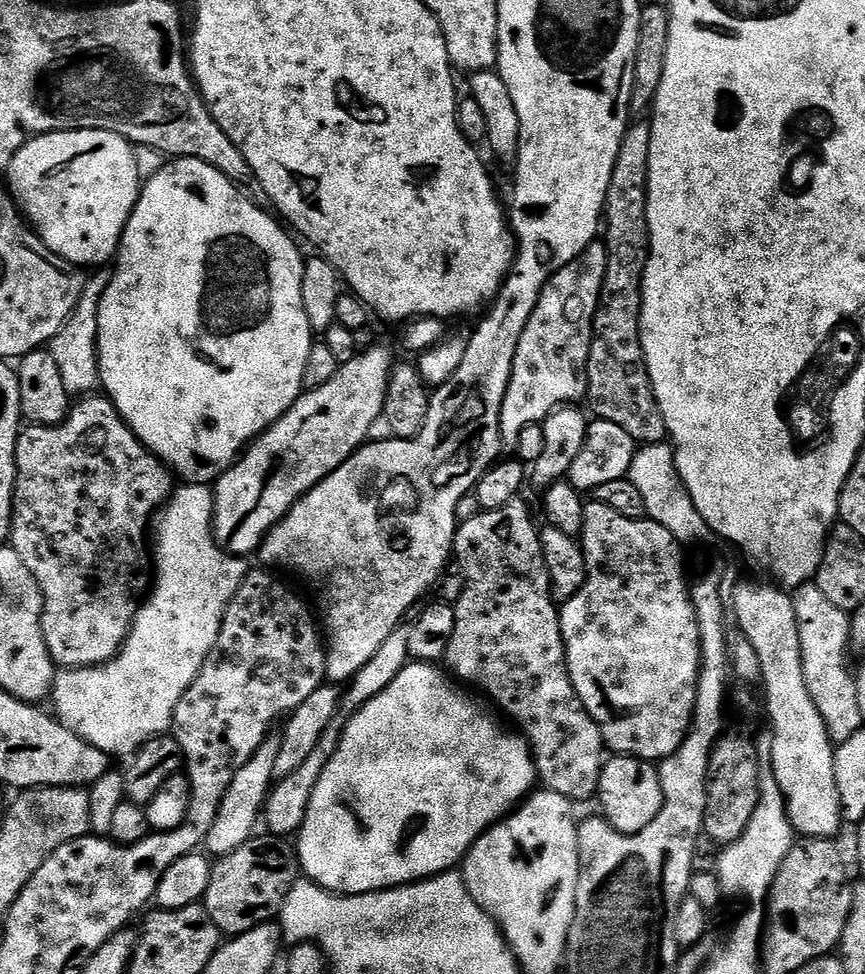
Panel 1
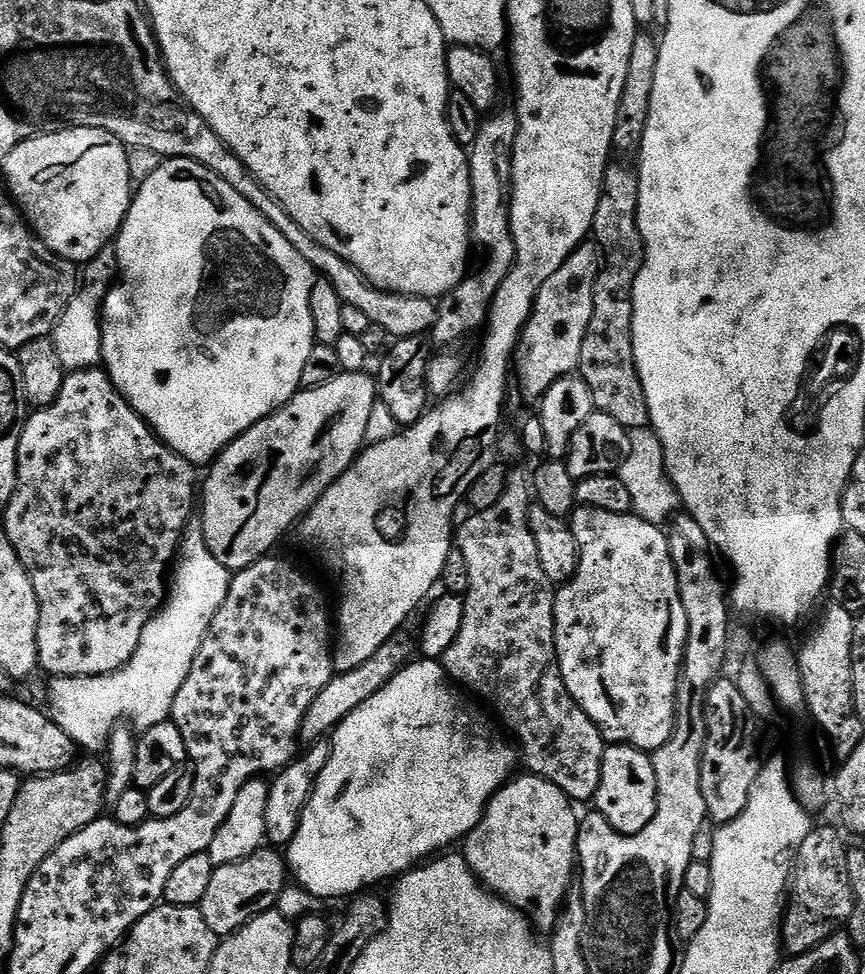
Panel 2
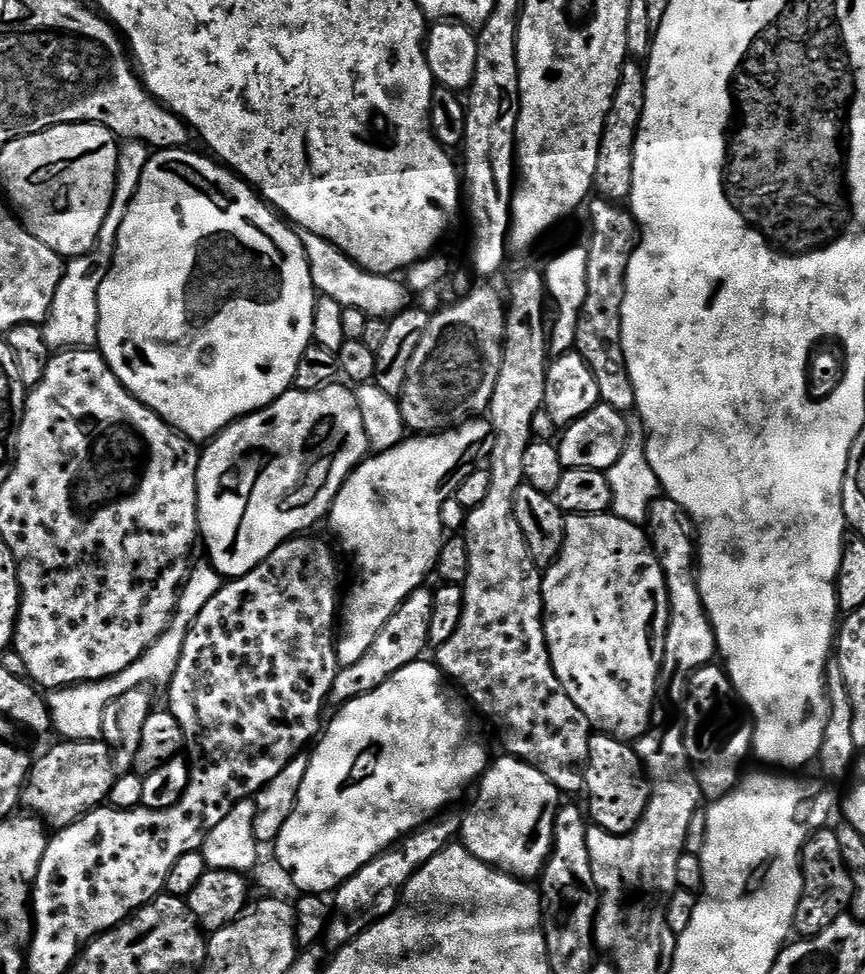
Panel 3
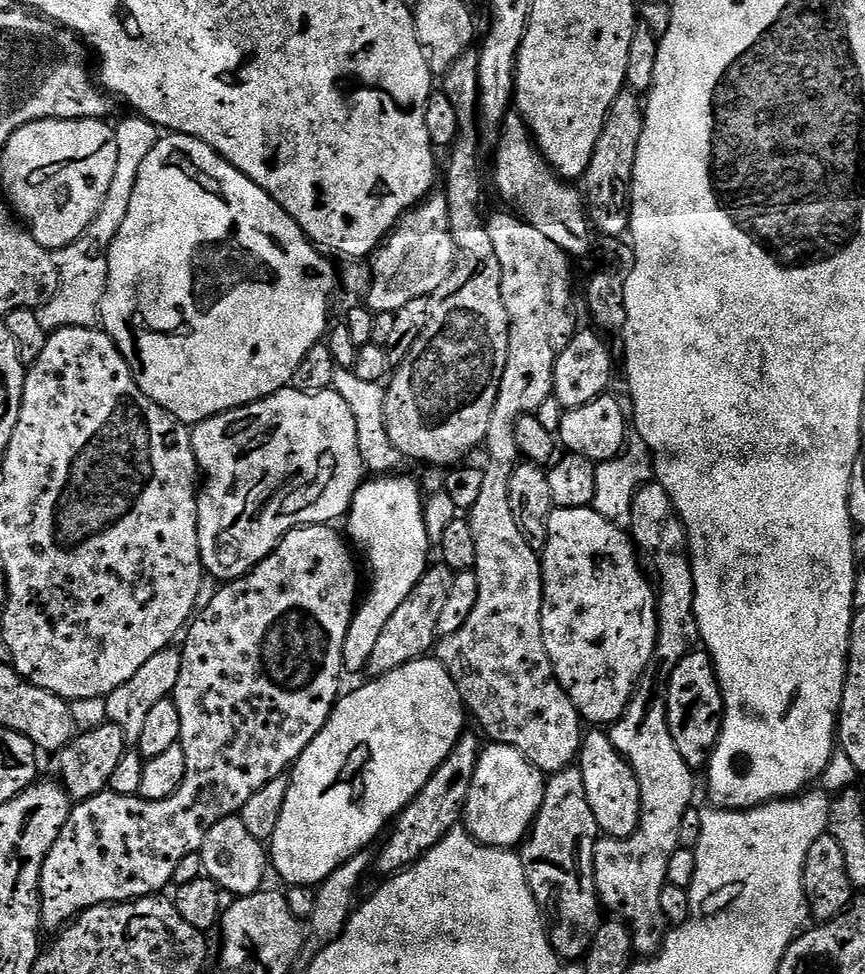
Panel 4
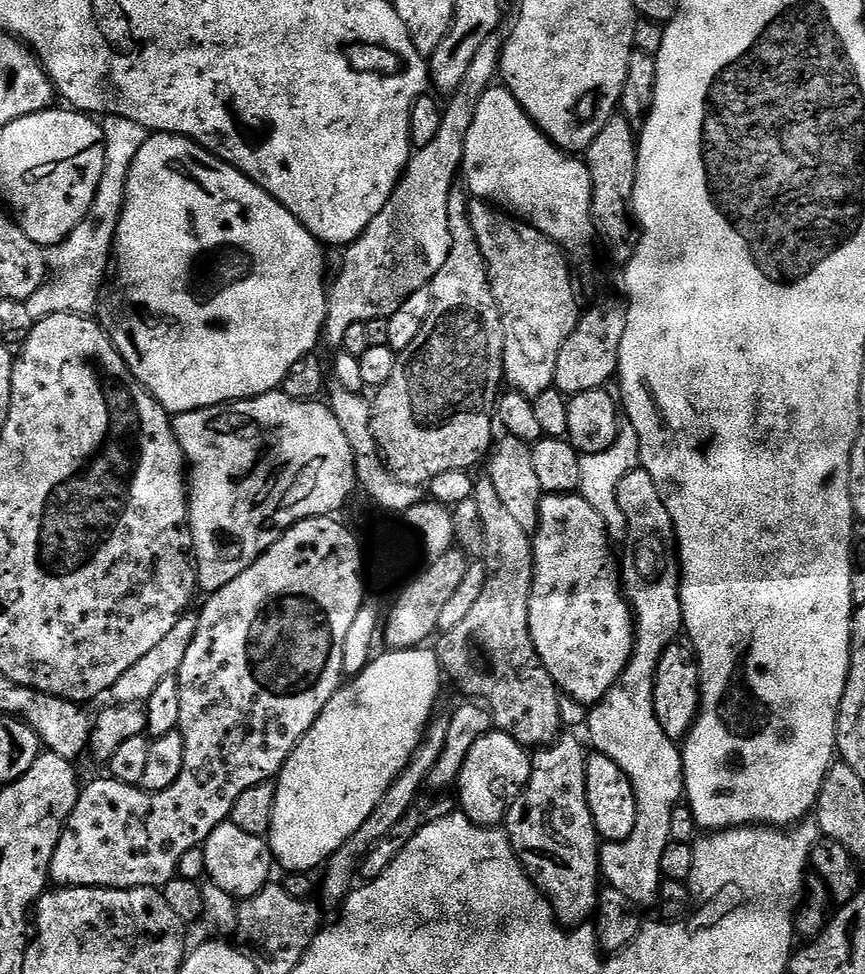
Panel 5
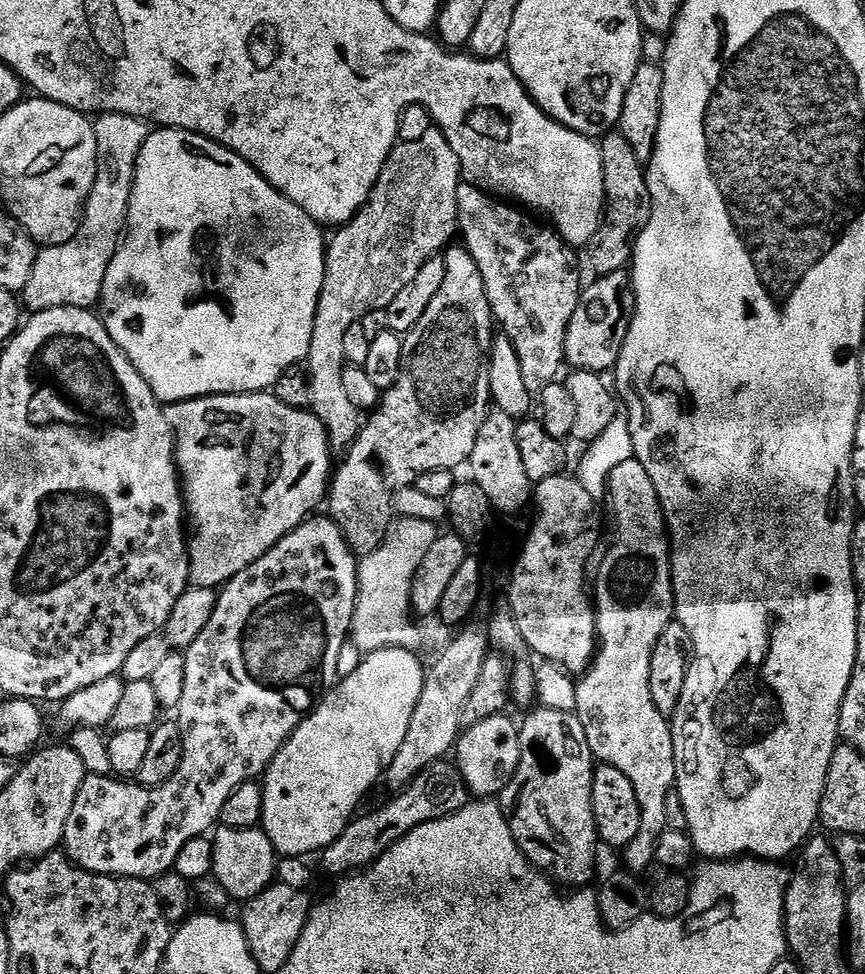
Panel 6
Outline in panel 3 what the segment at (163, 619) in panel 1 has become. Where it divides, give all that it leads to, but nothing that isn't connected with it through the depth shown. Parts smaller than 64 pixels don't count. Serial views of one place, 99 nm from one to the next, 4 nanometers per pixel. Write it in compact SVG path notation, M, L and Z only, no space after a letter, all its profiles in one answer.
M196 571L189 575L180 594L179 611L172 623L126 670L105 680L95 680L93 684L71 684L68 688L57 688L47 693L48 709L52 714L52 723L55 735L58 734L57 737L65 740L101 739L104 734L106 708L120 695L135 688L153 686L152 684L161 684L161 686L171 684L172 675L178 670L180 656L184 653L184 639L194 623L193 614L202 611L212 596L222 587L221 577L215 574L209 576L204 572Z

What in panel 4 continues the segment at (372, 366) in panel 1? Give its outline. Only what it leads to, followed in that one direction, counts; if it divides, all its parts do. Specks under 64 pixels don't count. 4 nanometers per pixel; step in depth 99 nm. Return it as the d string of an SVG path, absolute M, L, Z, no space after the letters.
M294 387L281 388L265 400L256 400L241 408L235 408L229 412L223 412L217 416L206 418L201 424L191 429L192 445L196 455L197 469L202 473L202 487L198 492L198 538L200 539L200 557L204 563L204 571L209 577L217 576L220 582L231 582L247 576L256 565L271 554L280 544L281 538L290 530L303 528L306 524L331 525L332 520L347 517L348 510L352 506L354 494L366 479L366 469L362 455L359 454L358 428L355 425L354 414L350 406L346 404L342 395L329 390L318 394L306 394Z

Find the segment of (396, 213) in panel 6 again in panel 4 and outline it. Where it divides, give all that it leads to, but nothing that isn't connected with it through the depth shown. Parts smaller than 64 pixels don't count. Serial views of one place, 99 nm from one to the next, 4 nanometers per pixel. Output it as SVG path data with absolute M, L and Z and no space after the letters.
M442 194L429 195L400 217L371 257L372 276L366 293L367 307L376 314L394 314L410 302L431 297L432 292L450 278L455 257L446 198Z

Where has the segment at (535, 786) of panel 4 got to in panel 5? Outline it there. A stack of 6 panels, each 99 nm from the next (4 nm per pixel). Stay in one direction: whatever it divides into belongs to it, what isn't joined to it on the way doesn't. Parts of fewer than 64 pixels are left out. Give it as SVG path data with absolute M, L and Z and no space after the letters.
M493 730L480 736L469 750L466 762L460 771L458 789L460 788L460 804L464 807L461 808L463 815L467 816L474 824L499 825L510 811L508 799L511 798L512 792L516 792L515 794L523 793L524 789L528 787L530 777L532 777L532 762L524 745L499 730Z

